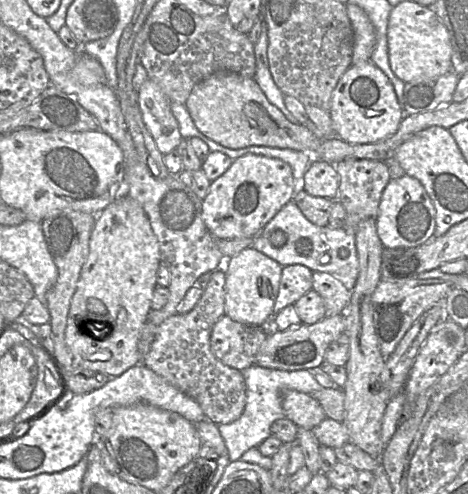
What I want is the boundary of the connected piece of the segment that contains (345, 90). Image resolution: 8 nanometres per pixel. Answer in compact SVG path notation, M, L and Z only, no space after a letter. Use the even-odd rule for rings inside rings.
M371 60L351 65L331 96L330 115L335 135L351 144L382 141L398 130L404 111L389 78Z

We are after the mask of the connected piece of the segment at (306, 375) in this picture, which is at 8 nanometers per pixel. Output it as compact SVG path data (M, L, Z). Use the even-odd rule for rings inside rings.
M254 364L243 369L242 375L246 384L246 404L242 415L234 422L217 424L219 432L228 449L230 462L240 460L241 456L250 448L257 447L266 438L271 436L272 423L284 418L282 407L283 394L287 390L296 390L309 395L323 388L315 379L311 370L286 371L280 369L265 368Z

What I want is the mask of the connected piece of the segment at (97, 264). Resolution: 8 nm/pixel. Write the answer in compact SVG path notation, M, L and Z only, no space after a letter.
M127 194L118 196L95 218L88 256L80 271L77 289L70 304L65 340L76 366L117 377L141 363L138 342L152 309L159 265L159 243L144 209Z

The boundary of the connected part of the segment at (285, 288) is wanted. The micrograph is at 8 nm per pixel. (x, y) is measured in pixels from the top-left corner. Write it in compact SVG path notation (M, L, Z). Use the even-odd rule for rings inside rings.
M301 264L283 266L272 316L284 307L293 305L312 289L312 272L308 267Z

